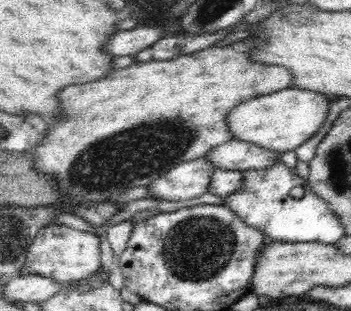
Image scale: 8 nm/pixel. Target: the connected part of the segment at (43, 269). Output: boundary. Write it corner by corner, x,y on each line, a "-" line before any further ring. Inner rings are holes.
52,222
38,232
32,244
29,244
25,260
29,273
49,278
58,284
86,280
101,267
99,237

